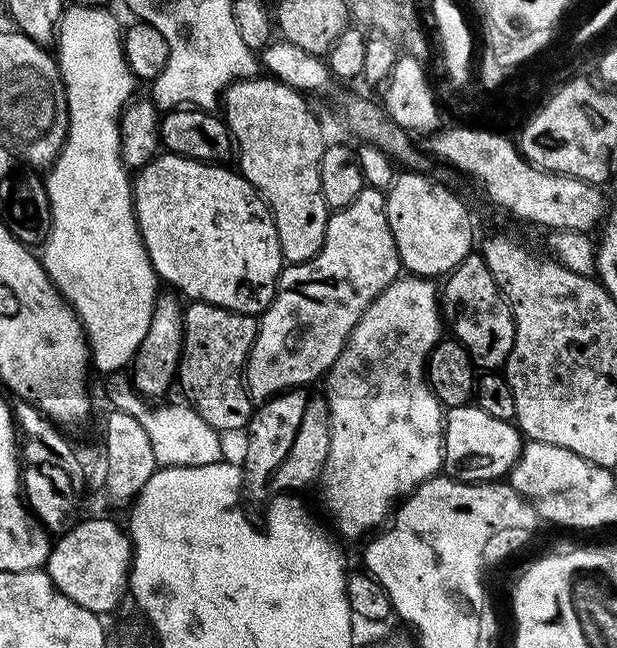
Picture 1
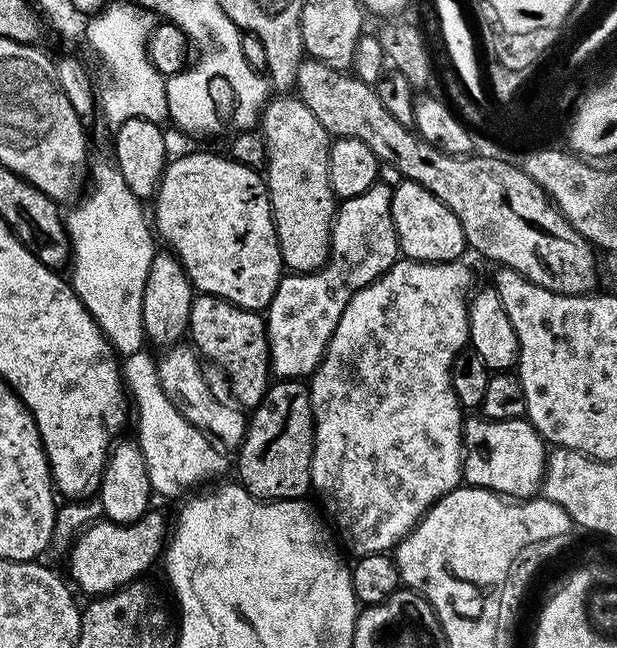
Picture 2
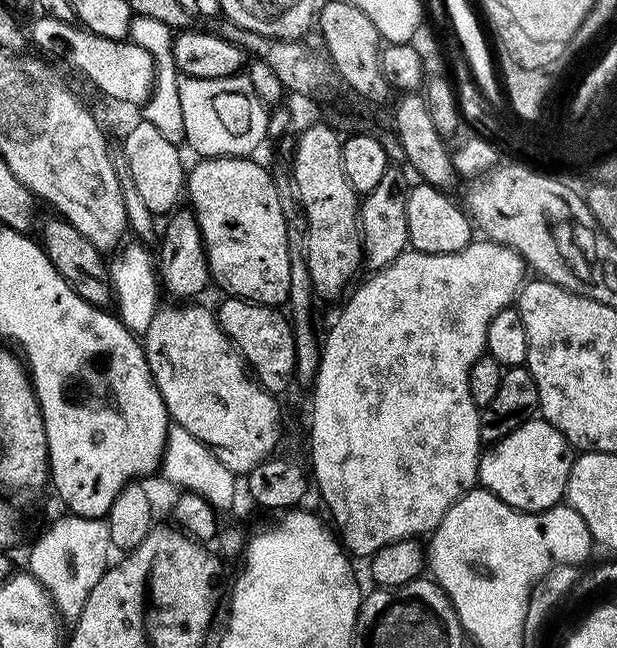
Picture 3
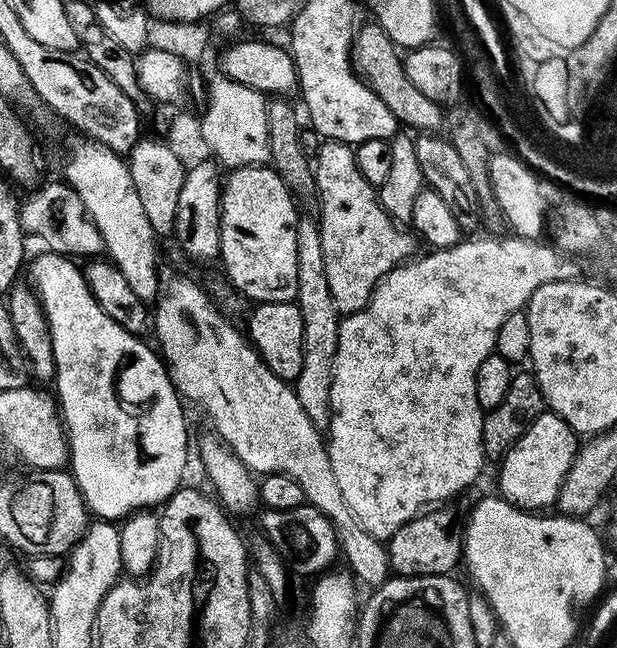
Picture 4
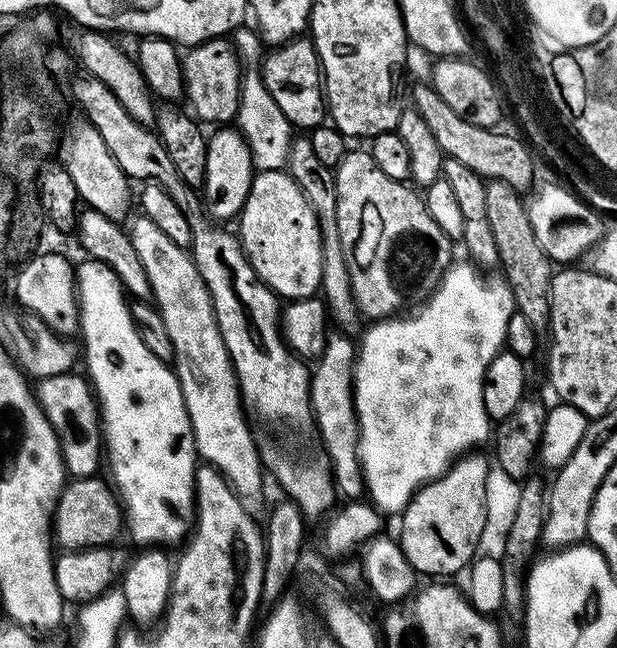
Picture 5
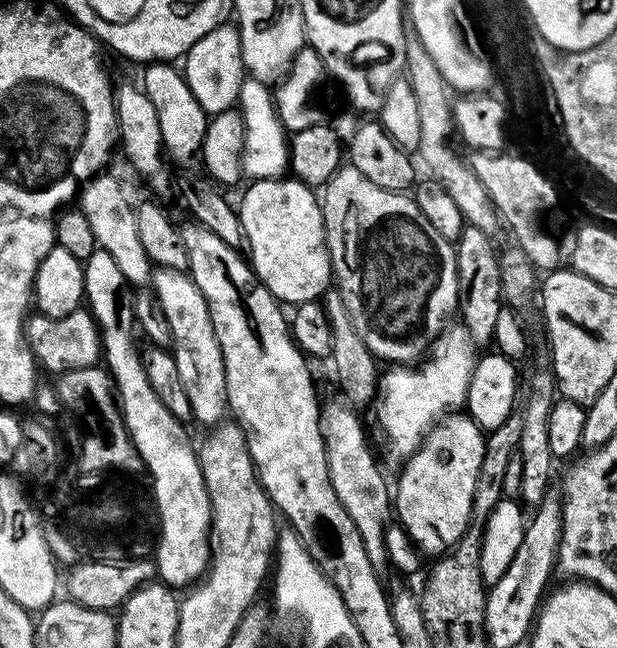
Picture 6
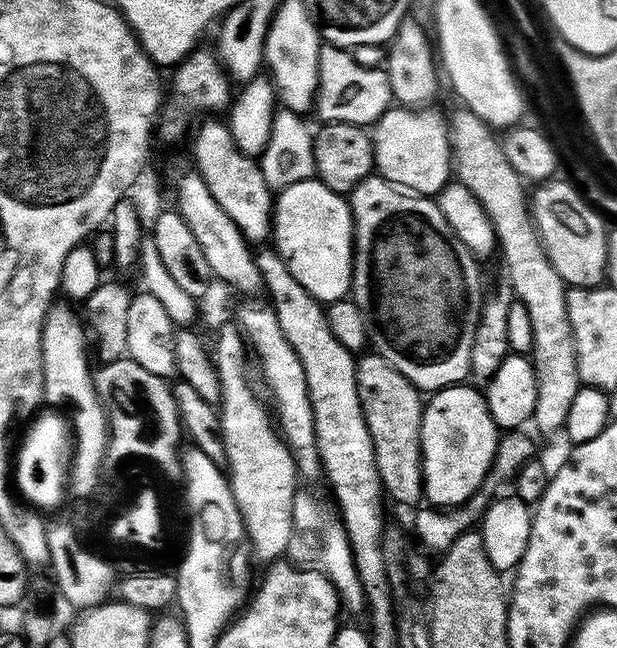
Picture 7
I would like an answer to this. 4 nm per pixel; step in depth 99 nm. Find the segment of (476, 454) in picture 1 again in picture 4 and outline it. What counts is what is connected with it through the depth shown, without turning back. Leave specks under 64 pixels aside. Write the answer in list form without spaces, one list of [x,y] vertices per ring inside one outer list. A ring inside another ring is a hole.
[[[545,410],[499,461],[499,495],[508,503],[525,510],[551,509],[570,474],[577,451],[578,433],[559,414]]]

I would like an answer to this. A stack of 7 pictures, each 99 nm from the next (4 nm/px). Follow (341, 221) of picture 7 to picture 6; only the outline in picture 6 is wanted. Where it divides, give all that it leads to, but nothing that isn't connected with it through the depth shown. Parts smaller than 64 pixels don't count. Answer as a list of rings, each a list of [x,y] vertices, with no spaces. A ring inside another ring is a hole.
[[[275,178],[275,179],[257,179],[252,182],[248,189],[244,192],[244,197],[241,198],[240,204],[238,200],[238,211],[240,214],[240,221],[244,227],[244,238],[246,241],[246,252],[252,255],[250,257],[250,265],[252,271],[256,273],[257,278],[273,293],[276,299],[283,302],[285,305],[292,304],[291,306],[299,306],[310,302],[311,300],[319,301],[324,293],[329,291],[330,285],[334,280],[334,273],[332,270],[332,255],[328,253],[328,232],[324,229],[324,209],[321,201],[318,199],[309,185],[304,184],[301,180],[295,178]]]

